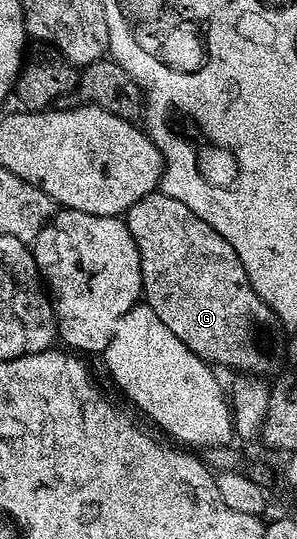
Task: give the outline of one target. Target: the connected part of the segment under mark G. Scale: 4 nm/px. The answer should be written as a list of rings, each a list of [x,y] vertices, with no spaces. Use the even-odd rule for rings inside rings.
[[[161,189],[144,196],[140,201],[136,201],[136,205],[127,209],[124,222],[128,233],[132,233],[138,251],[142,255],[140,257],[142,294],[144,302],[150,306],[152,313],[156,313],[156,317],[160,317],[160,321],[164,321],[164,325],[168,325],[168,329],[172,329],[172,333],[176,333],[176,337],[180,337],[180,341],[184,341],[184,345],[188,345],[188,349],[192,349],[192,353],[196,353],[207,363],[217,365],[219,368],[221,368],[220,366],[231,367],[232,370],[238,371],[234,373],[247,371],[250,375],[268,374],[274,367],[274,351],[270,348],[270,338],[280,331],[278,318],[273,309],[252,289],[252,285],[248,281],[248,273],[244,273],[244,265],[240,265],[240,257],[236,257],[236,249],[232,249],[232,245],[228,245],[228,241],[224,237],[220,237],[220,233],[216,233],[213,223],[205,223],[200,217],[196,217],[196,213],[192,213],[192,209],[188,209],[188,205],[176,201],[176,197],[168,197]]]

